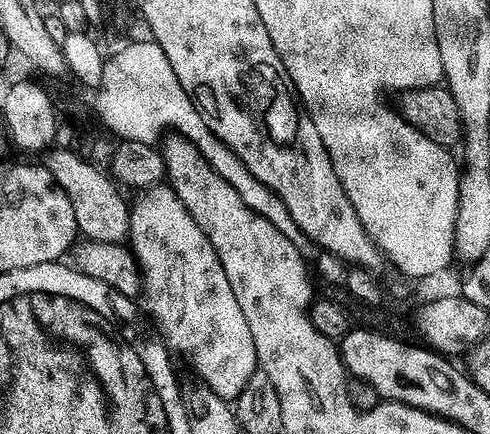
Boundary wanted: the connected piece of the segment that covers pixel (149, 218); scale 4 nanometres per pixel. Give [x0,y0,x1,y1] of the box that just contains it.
[127,184,258,400]

